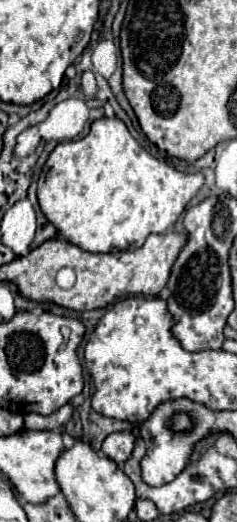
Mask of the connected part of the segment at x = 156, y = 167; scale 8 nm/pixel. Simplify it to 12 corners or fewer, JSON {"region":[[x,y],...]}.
{"region":[[118,118],[60,142],[40,210],[86,252],[164,234],[204,176]]}

